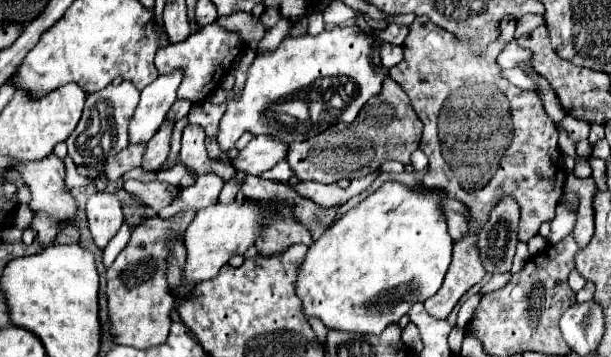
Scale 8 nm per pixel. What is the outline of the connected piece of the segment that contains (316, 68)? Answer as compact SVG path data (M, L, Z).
M336 26L332 30L324 30L318 36L312 36L312 34L298 36L298 38L288 36L276 48L276 52L266 52L266 54L256 56L254 64L248 70L248 80L242 90L242 96L238 100L228 100L226 114L220 120L218 146L224 152L234 150L236 140L248 130L254 136L272 134L284 142L304 140L304 138L308 138L310 132L288 132L284 128L284 124L278 124L274 118L268 116L270 106L276 104L278 100L282 100L286 94L292 94L298 90L310 90L312 86L314 86L314 90L332 90L334 86L336 86L336 90L350 88L348 86L350 80L356 84L356 90L354 90L354 96L350 98L350 104L338 116L338 120L352 124L354 118L358 116L358 112L362 110L362 106L370 98L380 94L382 82L388 76L388 70L384 66L376 66L376 70L374 70L370 62L372 62L372 38L366 36L358 26L344 26L344 28Z

